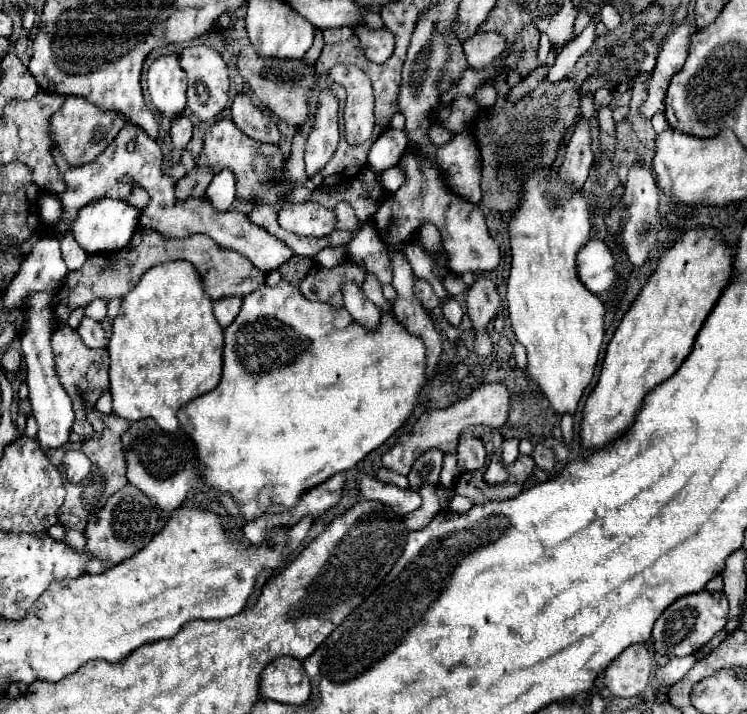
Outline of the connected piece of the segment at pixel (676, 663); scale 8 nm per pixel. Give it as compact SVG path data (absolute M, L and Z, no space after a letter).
M695 654L683 656L683 658L671 658L667 666L663 666L663 668L657 670L657 682L655 682L655 686L659 688L661 684L667 684L667 686L675 684L677 680L681 680L693 668L695 662L697 662Z

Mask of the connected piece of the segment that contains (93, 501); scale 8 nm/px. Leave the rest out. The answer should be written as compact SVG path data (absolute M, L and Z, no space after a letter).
M89 406L85 410L87 414L87 420L93 424L95 428L95 434L91 440L85 440L81 444L65 444L63 448L55 448L55 450L47 450L47 456L49 460L63 472L63 456L67 450L81 450L83 454L89 456L91 460L91 472L87 474L85 480L81 480L79 484L71 484L67 482L67 496L65 496L65 502L63 506L59 508L59 522L65 526L65 528L77 528L77 530L83 530L85 524L87 524L87 518L105 504L105 500L121 490L125 484L127 484L127 462L125 462L125 450L121 446L121 436L125 434L125 430L129 428L129 420L121 418L121 416L115 416L113 412L111 414L103 414L99 412L95 406Z

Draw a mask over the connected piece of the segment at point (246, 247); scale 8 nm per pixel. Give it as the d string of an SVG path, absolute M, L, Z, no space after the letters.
M127 122L125 128L117 134L117 138L105 148L103 154L99 154L93 162L69 168L63 176L67 190L59 196L63 202L63 208L67 212L67 220L71 220L77 210L89 202L101 200L101 198L125 198L127 196L127 184L123 182L125 174L131 174L131 178L149 194L147 208L141 210L139 225L143 228L157 230L167 238L185 238L191 234L207 234L223 248L241 252L247 256L253 266L261 268L263 272L277 270L283 262L287 262L293 252L275 236L267 234L263 228L249 222L247 214L231 210L227 214L221 214L209 206L205 198L193 198L179 202L175 196L175 180L163 174L163 156L157 146L157 142L150 138L142 129Z

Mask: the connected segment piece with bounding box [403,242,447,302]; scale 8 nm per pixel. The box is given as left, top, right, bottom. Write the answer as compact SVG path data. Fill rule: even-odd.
M409 242L409 246L405 246L403 252L405 252L405 258L409 260L409 264L413 266L413 272L417 274L417 278L423 278L425 282L429 282L433 286L435 294L439 296L439 300L443 302L447 298L447 292L443 288L441 278L437 278L437 274L435 274L431 256L425 250L421 250L415 242Z

